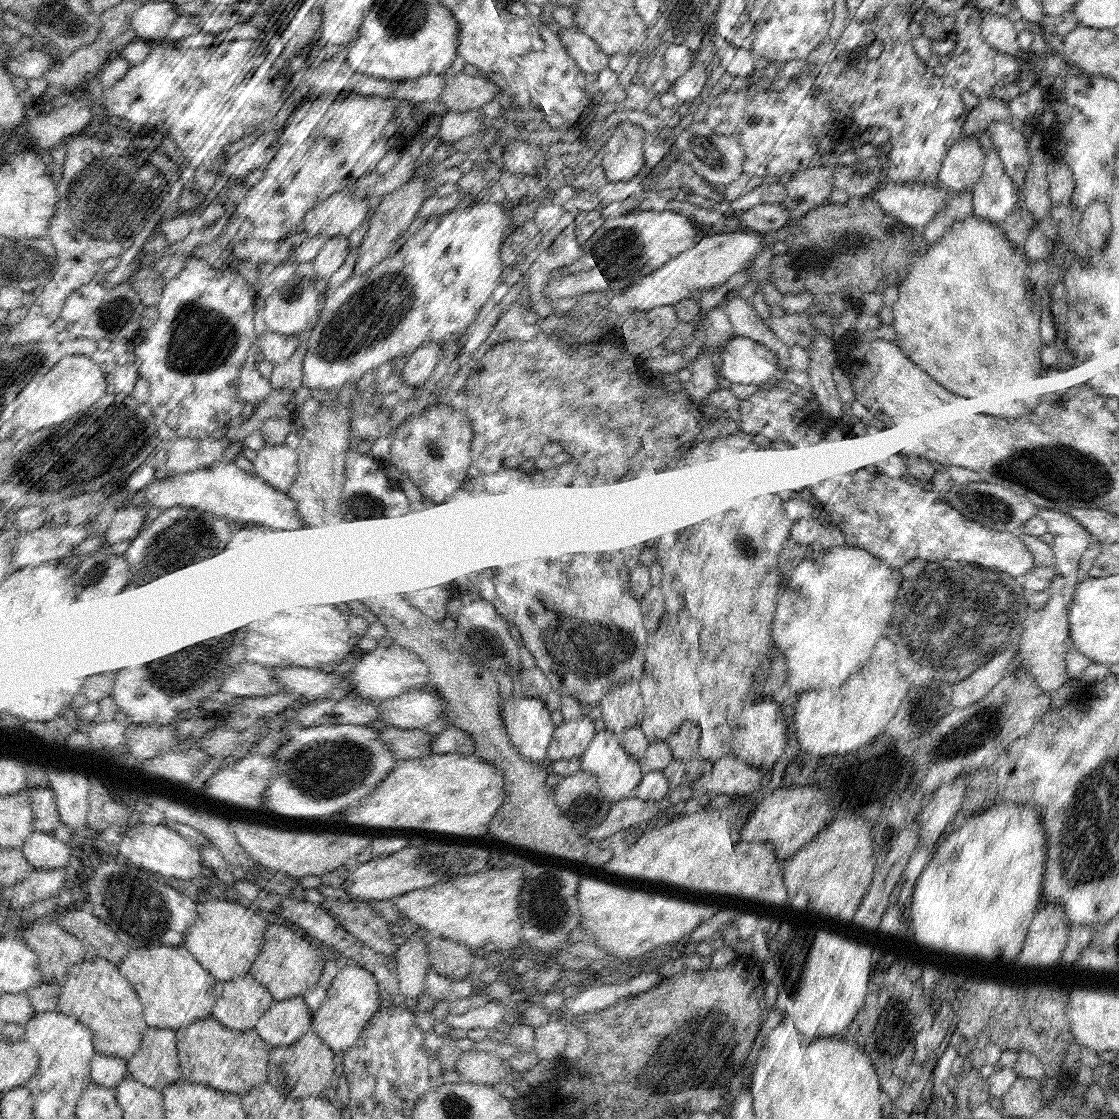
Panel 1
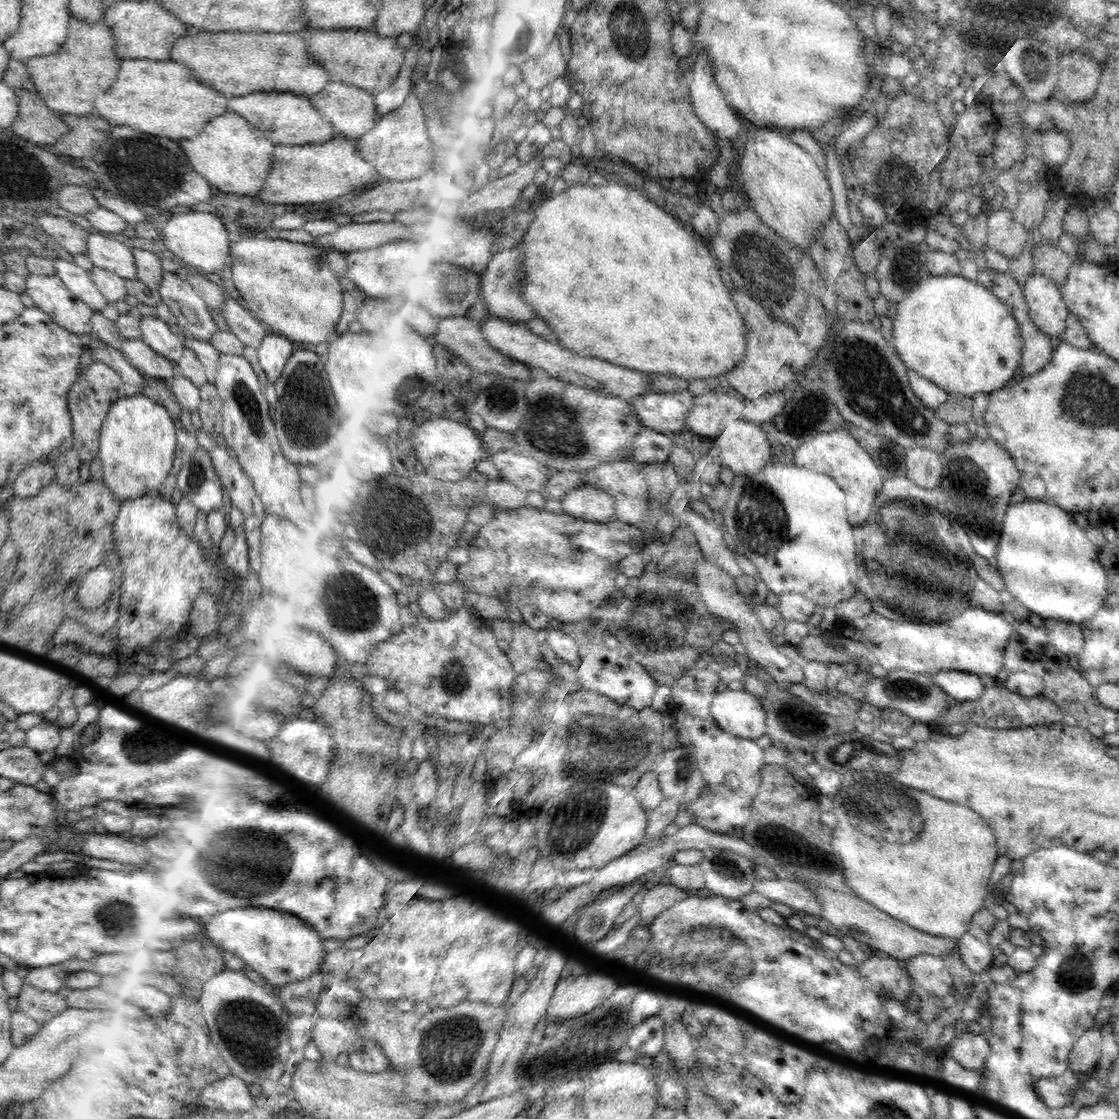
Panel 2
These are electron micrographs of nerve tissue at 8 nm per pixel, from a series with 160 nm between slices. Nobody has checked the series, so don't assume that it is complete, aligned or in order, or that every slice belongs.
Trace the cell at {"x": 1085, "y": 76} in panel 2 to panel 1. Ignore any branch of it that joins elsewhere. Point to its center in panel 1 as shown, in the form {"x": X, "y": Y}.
{"x": 1024, "y": 1098}

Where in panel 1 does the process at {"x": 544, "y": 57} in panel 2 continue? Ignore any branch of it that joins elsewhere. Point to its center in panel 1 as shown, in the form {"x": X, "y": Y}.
{"x": 482, "y": 1067}

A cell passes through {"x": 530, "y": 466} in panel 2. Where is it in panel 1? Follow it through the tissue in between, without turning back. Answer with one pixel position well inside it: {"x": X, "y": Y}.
{"x": 574, "y": 738}

